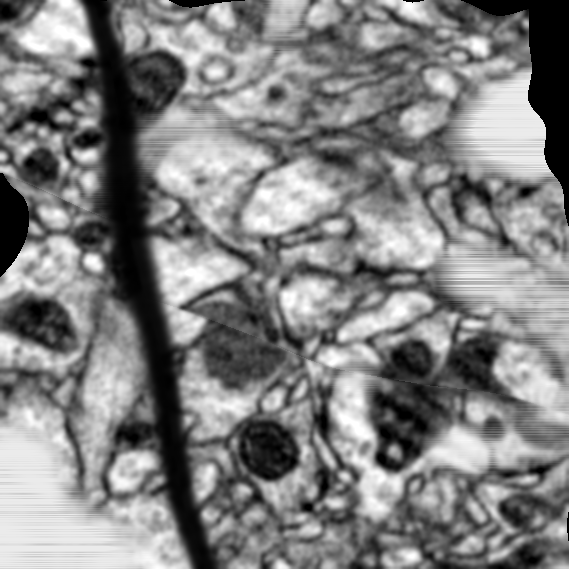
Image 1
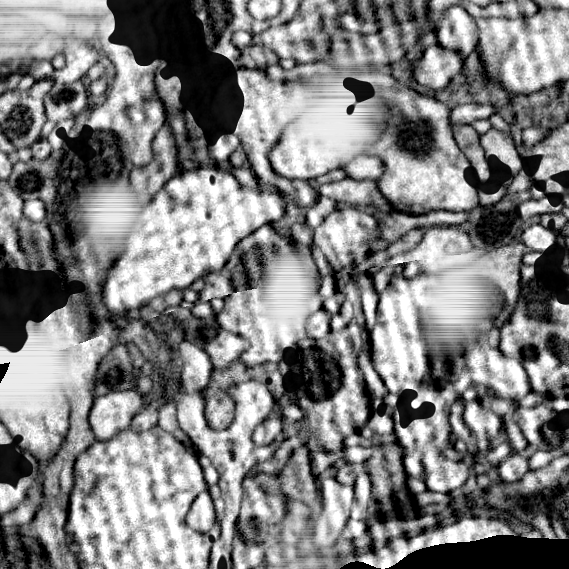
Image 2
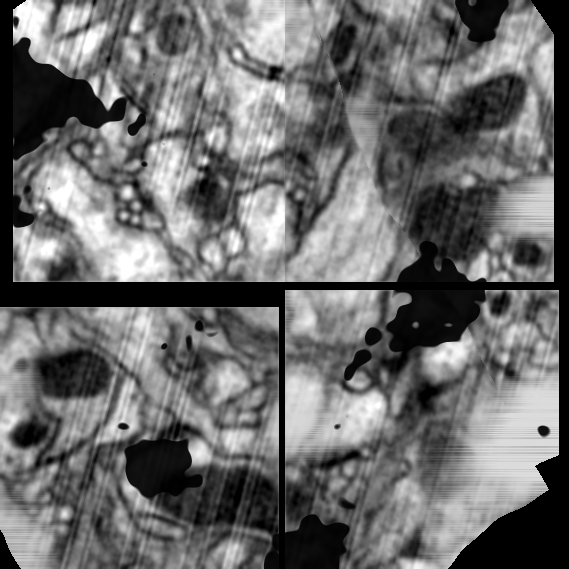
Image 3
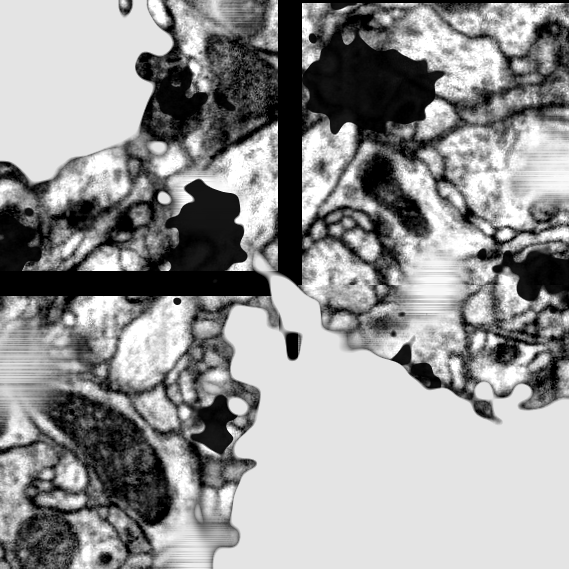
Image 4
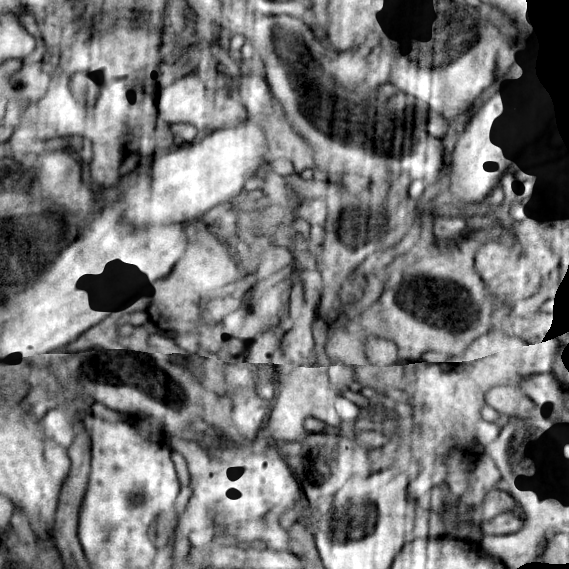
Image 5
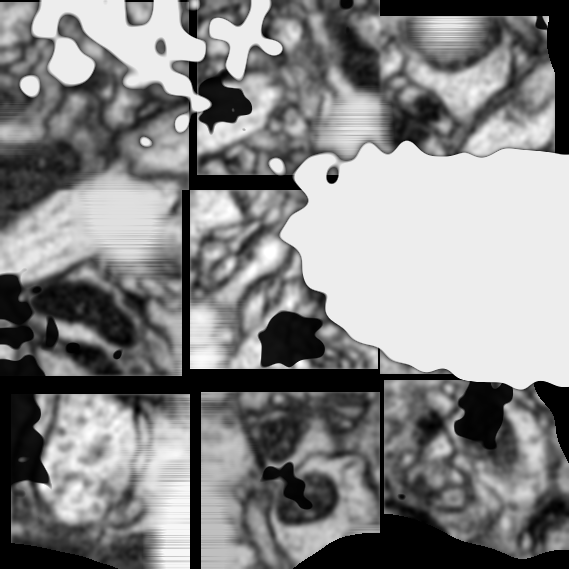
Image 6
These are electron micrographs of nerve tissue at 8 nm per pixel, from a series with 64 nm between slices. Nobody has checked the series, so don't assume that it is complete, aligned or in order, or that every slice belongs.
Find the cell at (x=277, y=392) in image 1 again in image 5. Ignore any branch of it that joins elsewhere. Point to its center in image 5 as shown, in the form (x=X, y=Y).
(x=233, y=324)

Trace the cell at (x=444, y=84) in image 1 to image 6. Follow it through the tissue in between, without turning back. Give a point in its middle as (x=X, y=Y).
(x=389, y=61)

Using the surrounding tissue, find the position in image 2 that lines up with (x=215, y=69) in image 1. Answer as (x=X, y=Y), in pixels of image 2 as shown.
(x=263, y=6)

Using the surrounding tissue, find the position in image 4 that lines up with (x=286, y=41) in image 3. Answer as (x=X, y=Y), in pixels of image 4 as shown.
(x=471, y=163)

